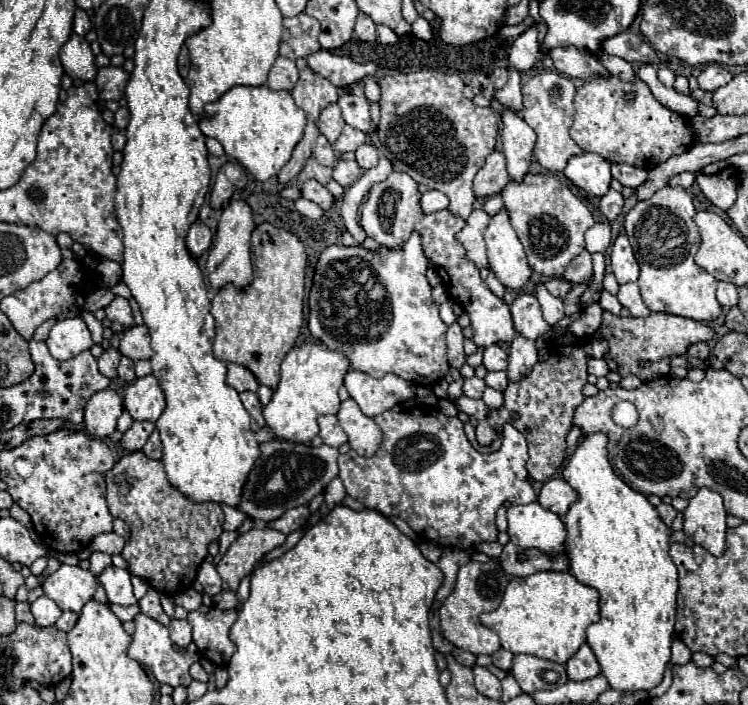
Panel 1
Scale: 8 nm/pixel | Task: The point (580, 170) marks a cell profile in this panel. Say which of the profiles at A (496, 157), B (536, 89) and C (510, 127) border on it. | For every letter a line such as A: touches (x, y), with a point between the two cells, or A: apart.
A: apart
B: touches (569, 159)
C: apart

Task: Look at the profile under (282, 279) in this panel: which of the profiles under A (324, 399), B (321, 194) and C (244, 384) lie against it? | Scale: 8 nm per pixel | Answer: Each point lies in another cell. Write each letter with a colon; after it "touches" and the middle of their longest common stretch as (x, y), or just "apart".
A: touches (280, 366)
B: apart
C: touches (247, 368)

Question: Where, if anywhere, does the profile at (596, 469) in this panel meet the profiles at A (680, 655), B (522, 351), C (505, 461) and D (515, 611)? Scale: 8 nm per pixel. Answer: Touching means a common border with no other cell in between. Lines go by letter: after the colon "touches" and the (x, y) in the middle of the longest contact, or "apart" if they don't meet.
A: touches (670, 650)
B: apart
C: apart
D: touches (598, 600)

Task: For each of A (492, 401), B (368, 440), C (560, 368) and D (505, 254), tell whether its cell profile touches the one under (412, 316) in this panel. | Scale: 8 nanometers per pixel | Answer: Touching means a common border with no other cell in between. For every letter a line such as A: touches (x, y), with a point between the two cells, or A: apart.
A: apart
B: apart
C: apart
D: apart

